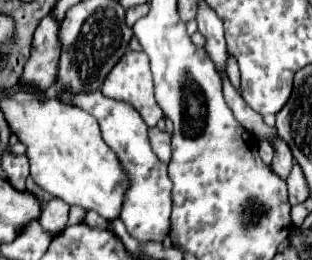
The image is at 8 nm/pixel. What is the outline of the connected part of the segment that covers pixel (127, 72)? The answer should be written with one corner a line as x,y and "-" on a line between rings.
128,50
104,80
102,92
110,98
132,104
148,126
156,126
156,122
164,116
162,108
154,98
154,84
150,74
148,56
144,52

